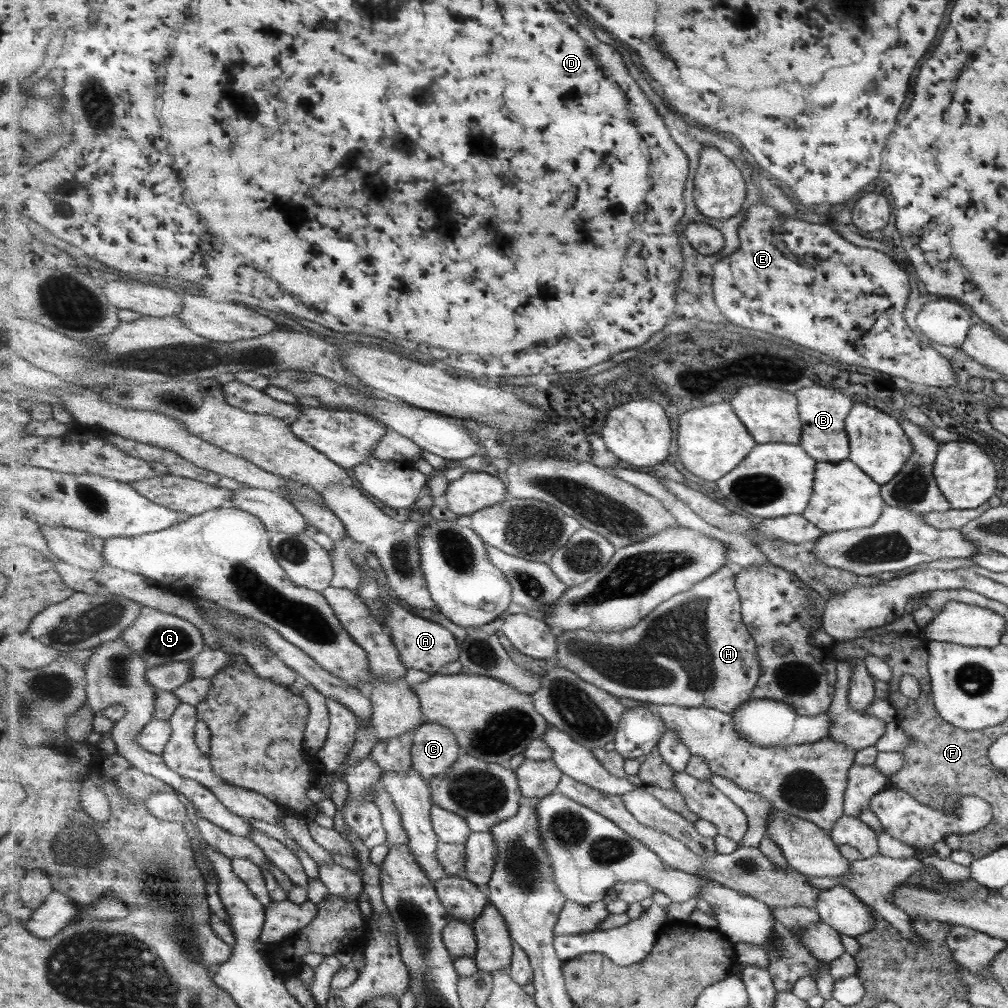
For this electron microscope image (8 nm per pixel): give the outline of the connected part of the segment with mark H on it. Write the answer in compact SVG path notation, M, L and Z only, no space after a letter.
M722 566L693 588L663 602L651 616L647 616L647 620L631 630L591 632L579 629L557 632L557 663L615 696L645 703L716 708L731 713L740 704L754 698L754 690L762 675L758 643L747 630L742 617L742 598L736 586L736 575L734 566Z

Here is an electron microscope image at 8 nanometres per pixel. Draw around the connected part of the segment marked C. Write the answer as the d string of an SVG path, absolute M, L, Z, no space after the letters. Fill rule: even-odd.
M425 723L414 732L412 736L412 766L419 771L419 774L425 779L425 782L432 782L438 774L450 770L457 759L462 754L462 748L459 746L454 732L442 724Z

